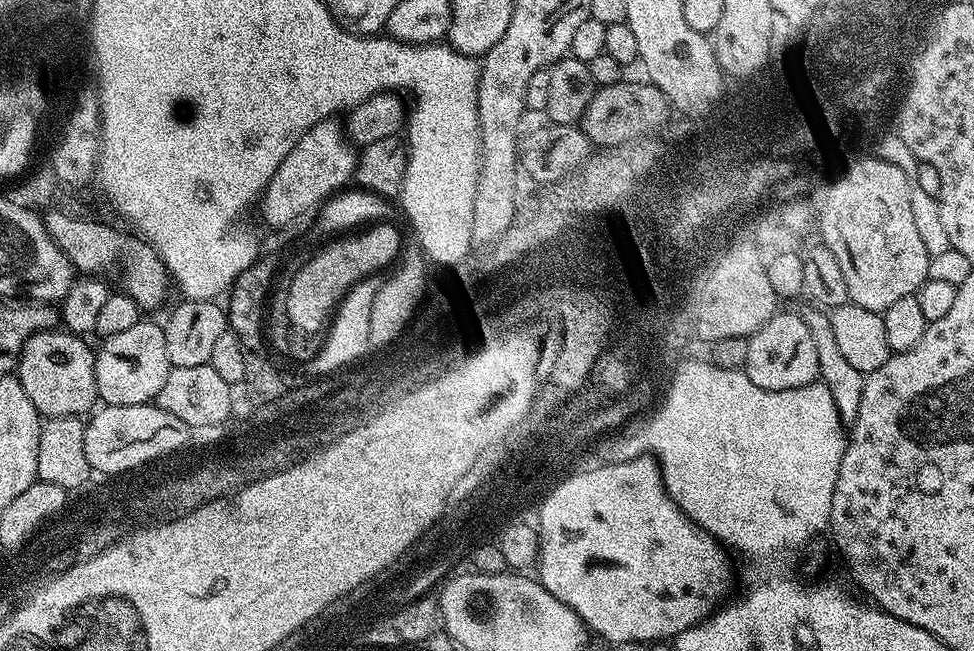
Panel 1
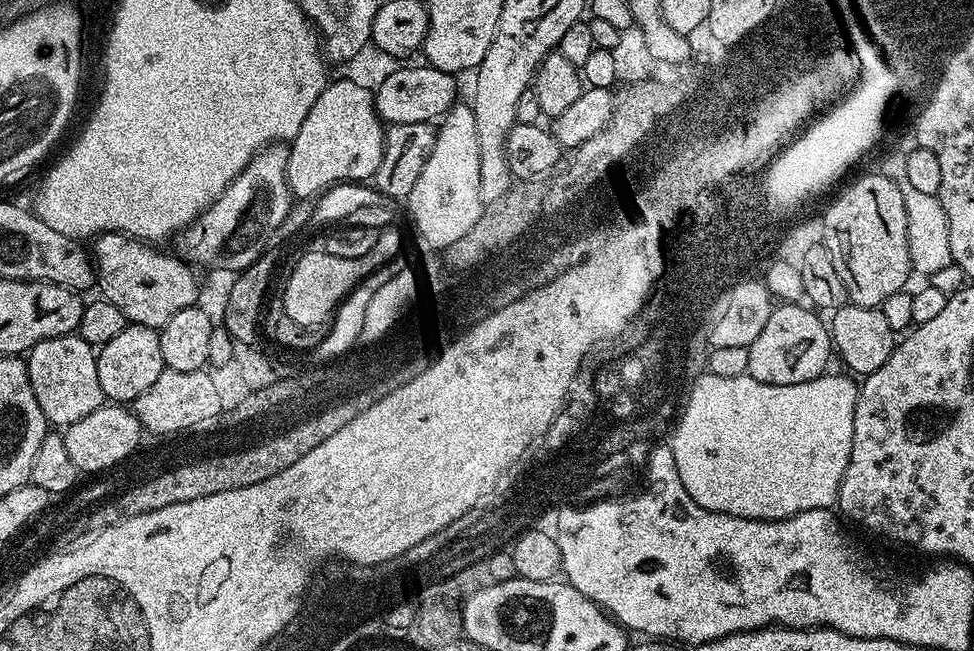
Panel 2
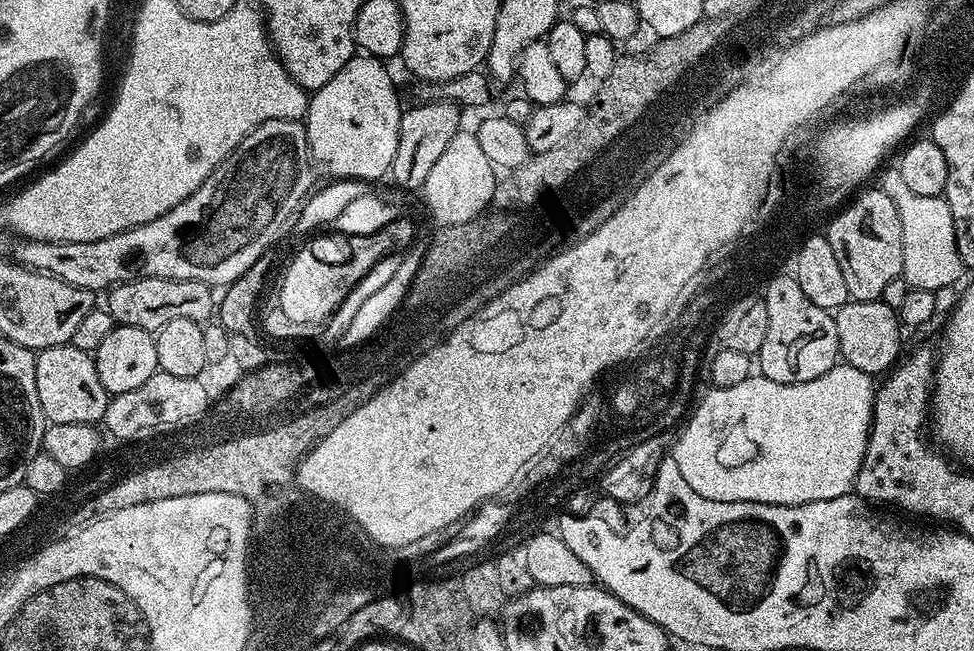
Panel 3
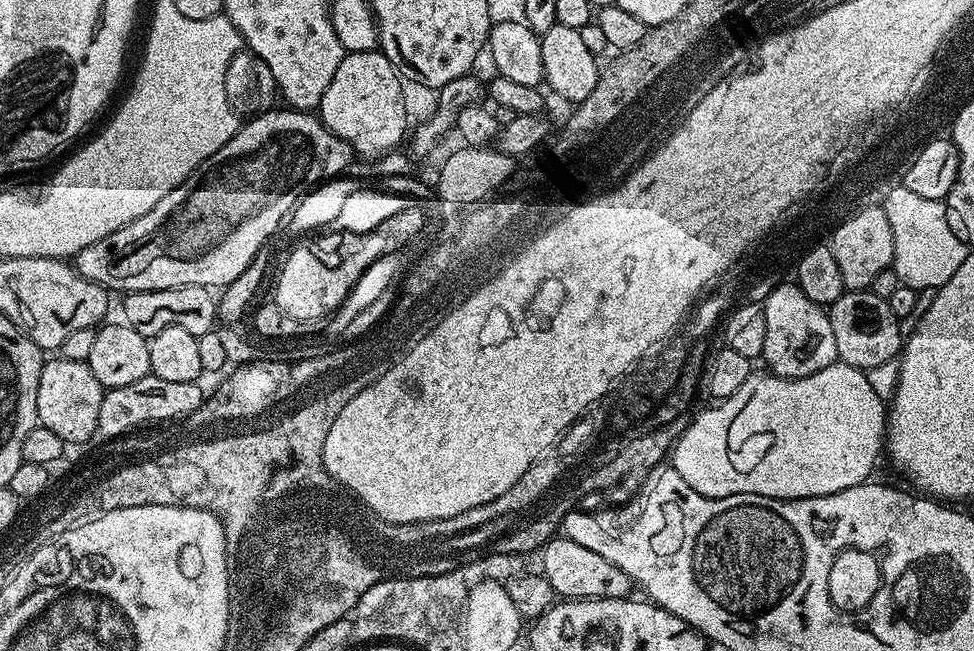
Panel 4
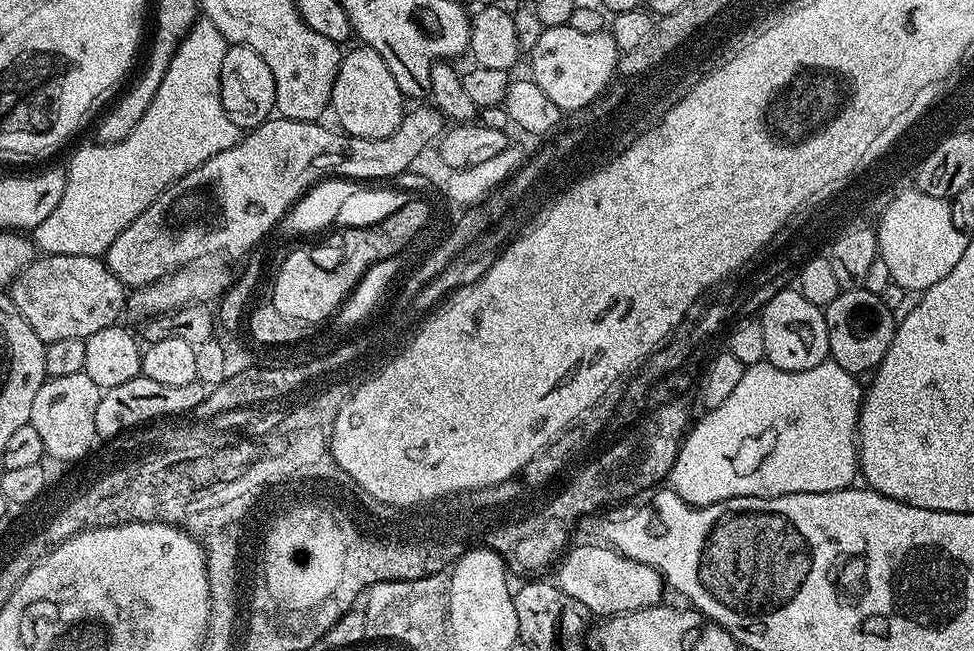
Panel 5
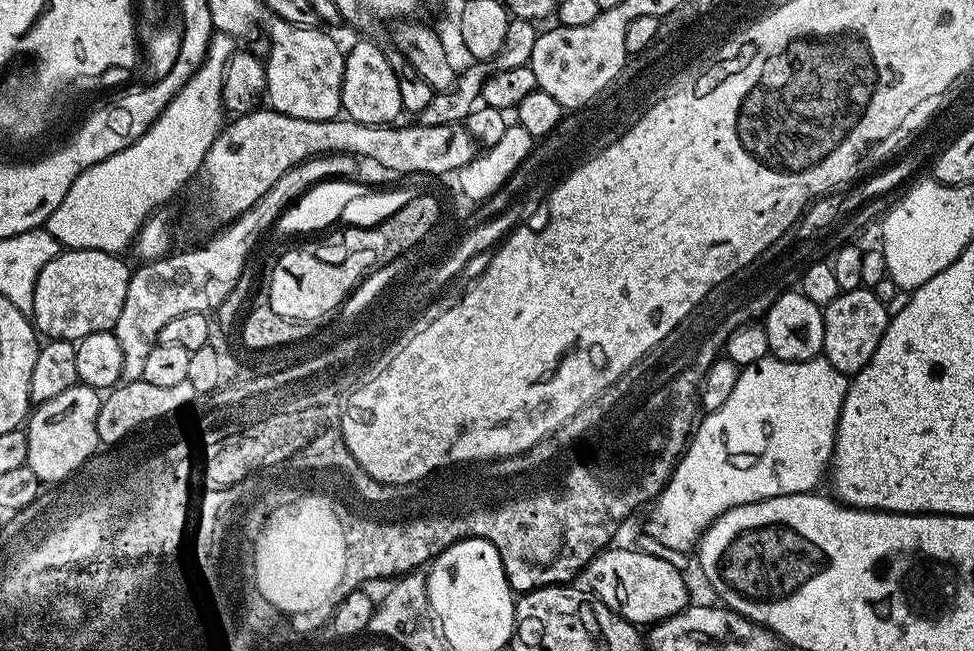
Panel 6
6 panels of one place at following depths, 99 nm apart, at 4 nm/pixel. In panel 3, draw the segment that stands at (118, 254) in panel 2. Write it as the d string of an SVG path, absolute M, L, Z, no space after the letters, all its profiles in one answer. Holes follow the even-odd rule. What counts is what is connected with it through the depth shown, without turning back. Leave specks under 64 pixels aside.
M142 278L118 284L107 293L106 307L116 319L117 324L138 326L150 333L157 333L166 322L174 318L190 318L201 322L207 321L214 312L213 289L202 282L193 280L171 280L170 278Z

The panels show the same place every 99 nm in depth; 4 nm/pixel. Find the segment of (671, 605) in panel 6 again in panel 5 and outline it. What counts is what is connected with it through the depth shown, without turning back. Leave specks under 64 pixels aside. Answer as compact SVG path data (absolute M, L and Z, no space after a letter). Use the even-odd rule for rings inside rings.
M595 543L580 544L577 548L569 547L560 557L554 576L554 583L563 592L570 594L570 598L578 598L578 602L586 606L589 614L601 612L601 617L607 618L613 614L652 608L665 599L664 577L657 568L623 556L611 546Z

